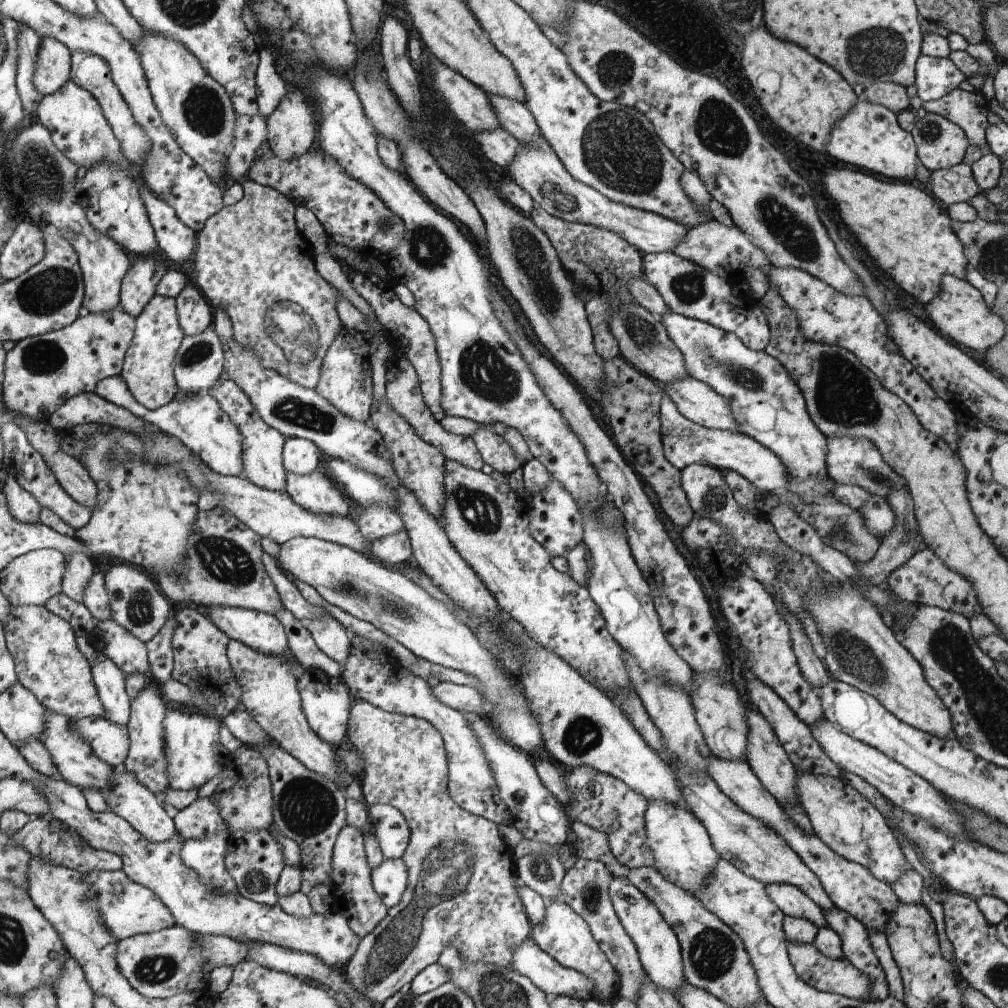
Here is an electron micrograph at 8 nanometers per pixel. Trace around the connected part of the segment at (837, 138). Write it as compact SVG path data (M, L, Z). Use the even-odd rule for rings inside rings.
M861 98L857 105L833 126L826 151L844 164L892 180L912 180L916 176L918 155L912 133L902 130L895 112Z

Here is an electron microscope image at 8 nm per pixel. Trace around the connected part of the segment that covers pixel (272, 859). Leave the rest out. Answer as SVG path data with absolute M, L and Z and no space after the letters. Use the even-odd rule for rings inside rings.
M268 829L237 830L229 836L228 842L230 847L225 862L228 874L235 879L238 892L257 903L276 905L279 899L276 892L278 877L286 865L281 844Z

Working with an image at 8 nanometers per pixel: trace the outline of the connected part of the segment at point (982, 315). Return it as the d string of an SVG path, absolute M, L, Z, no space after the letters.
M944 275L941 278L940 292L925 304L925 310L932 328L948 340L954 340L956 344L962 344L970 350L984 353L1005 335L1005 322L987 307L983 293L965 278Z

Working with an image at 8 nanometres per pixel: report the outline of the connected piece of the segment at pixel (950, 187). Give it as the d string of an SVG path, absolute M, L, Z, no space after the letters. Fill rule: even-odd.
M966 163L931 173L930 190L945 208L952 203L967 203L981 192L974 180L971 166Z

